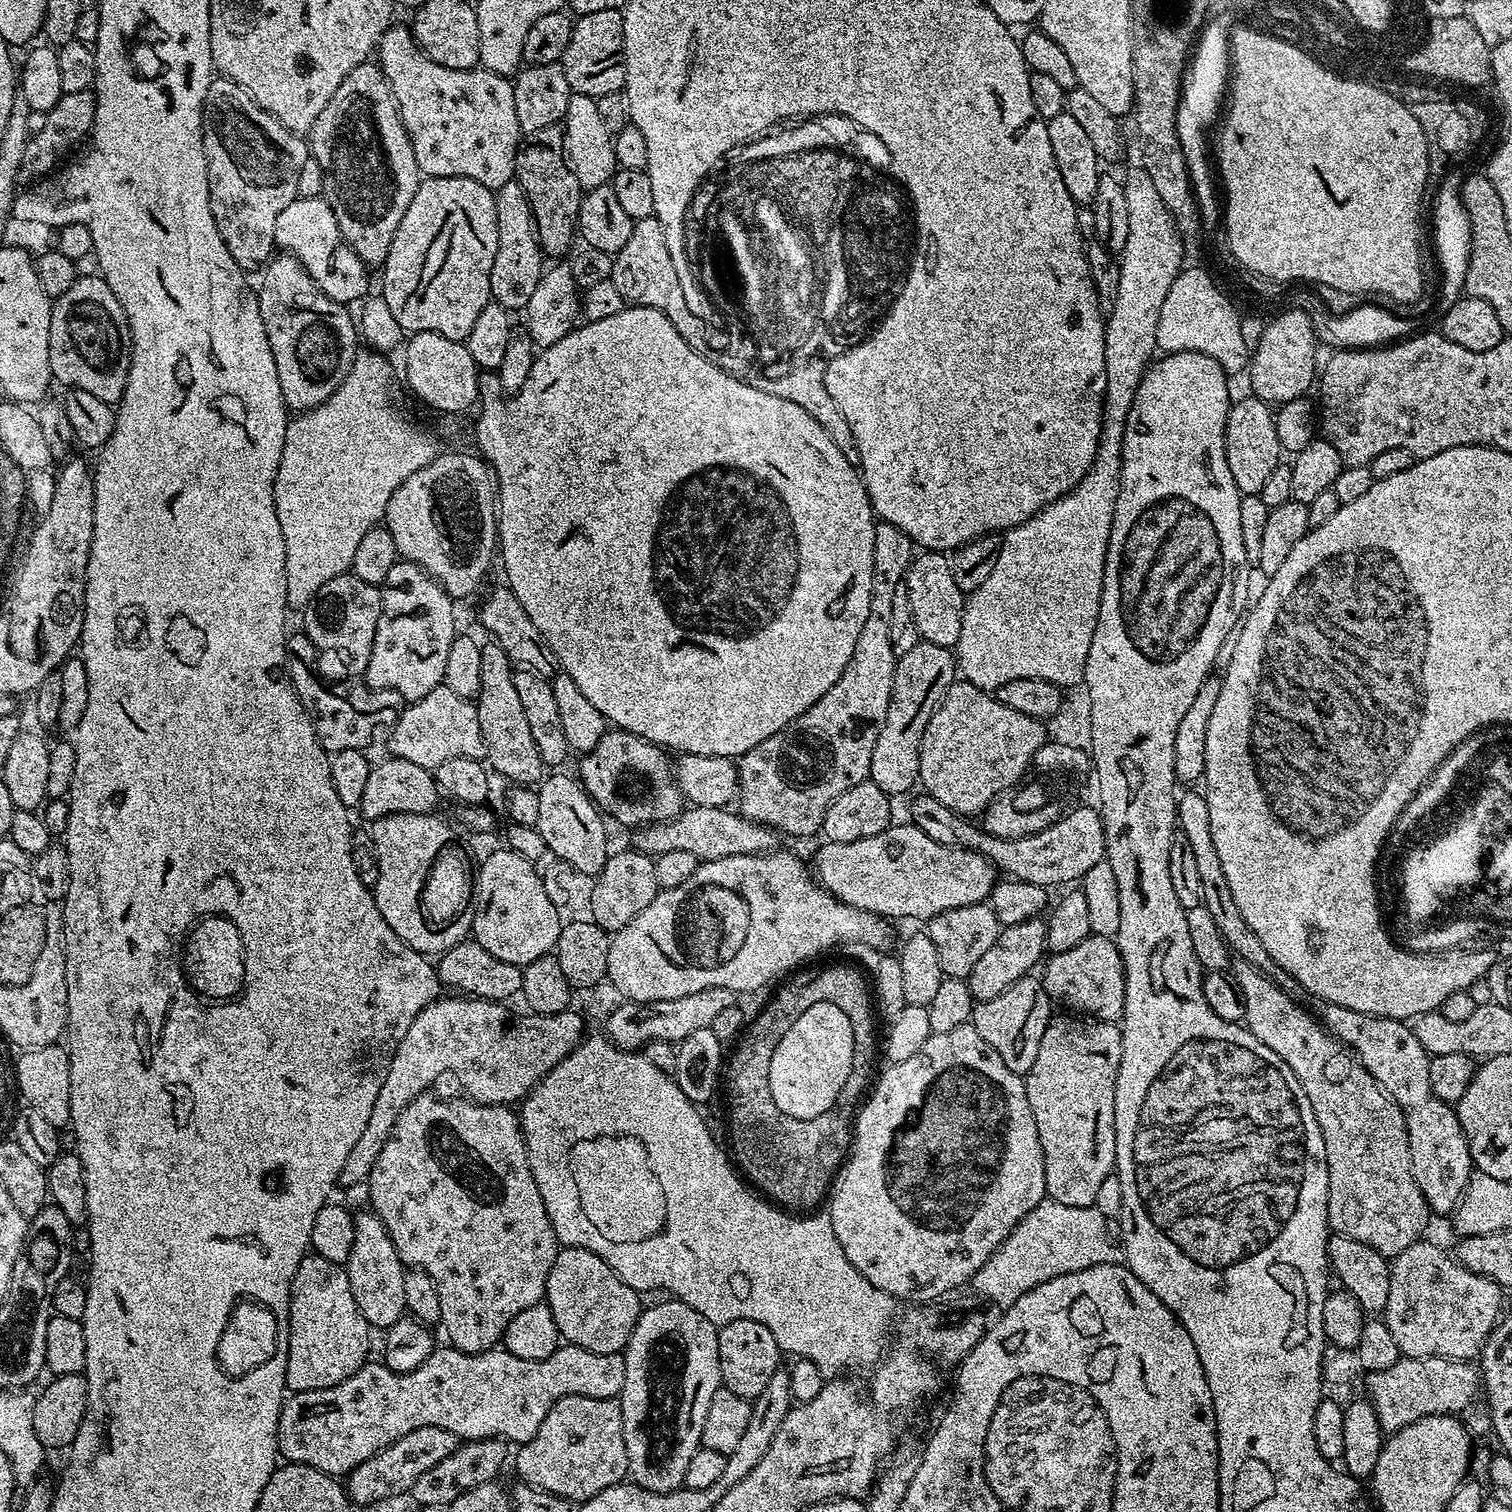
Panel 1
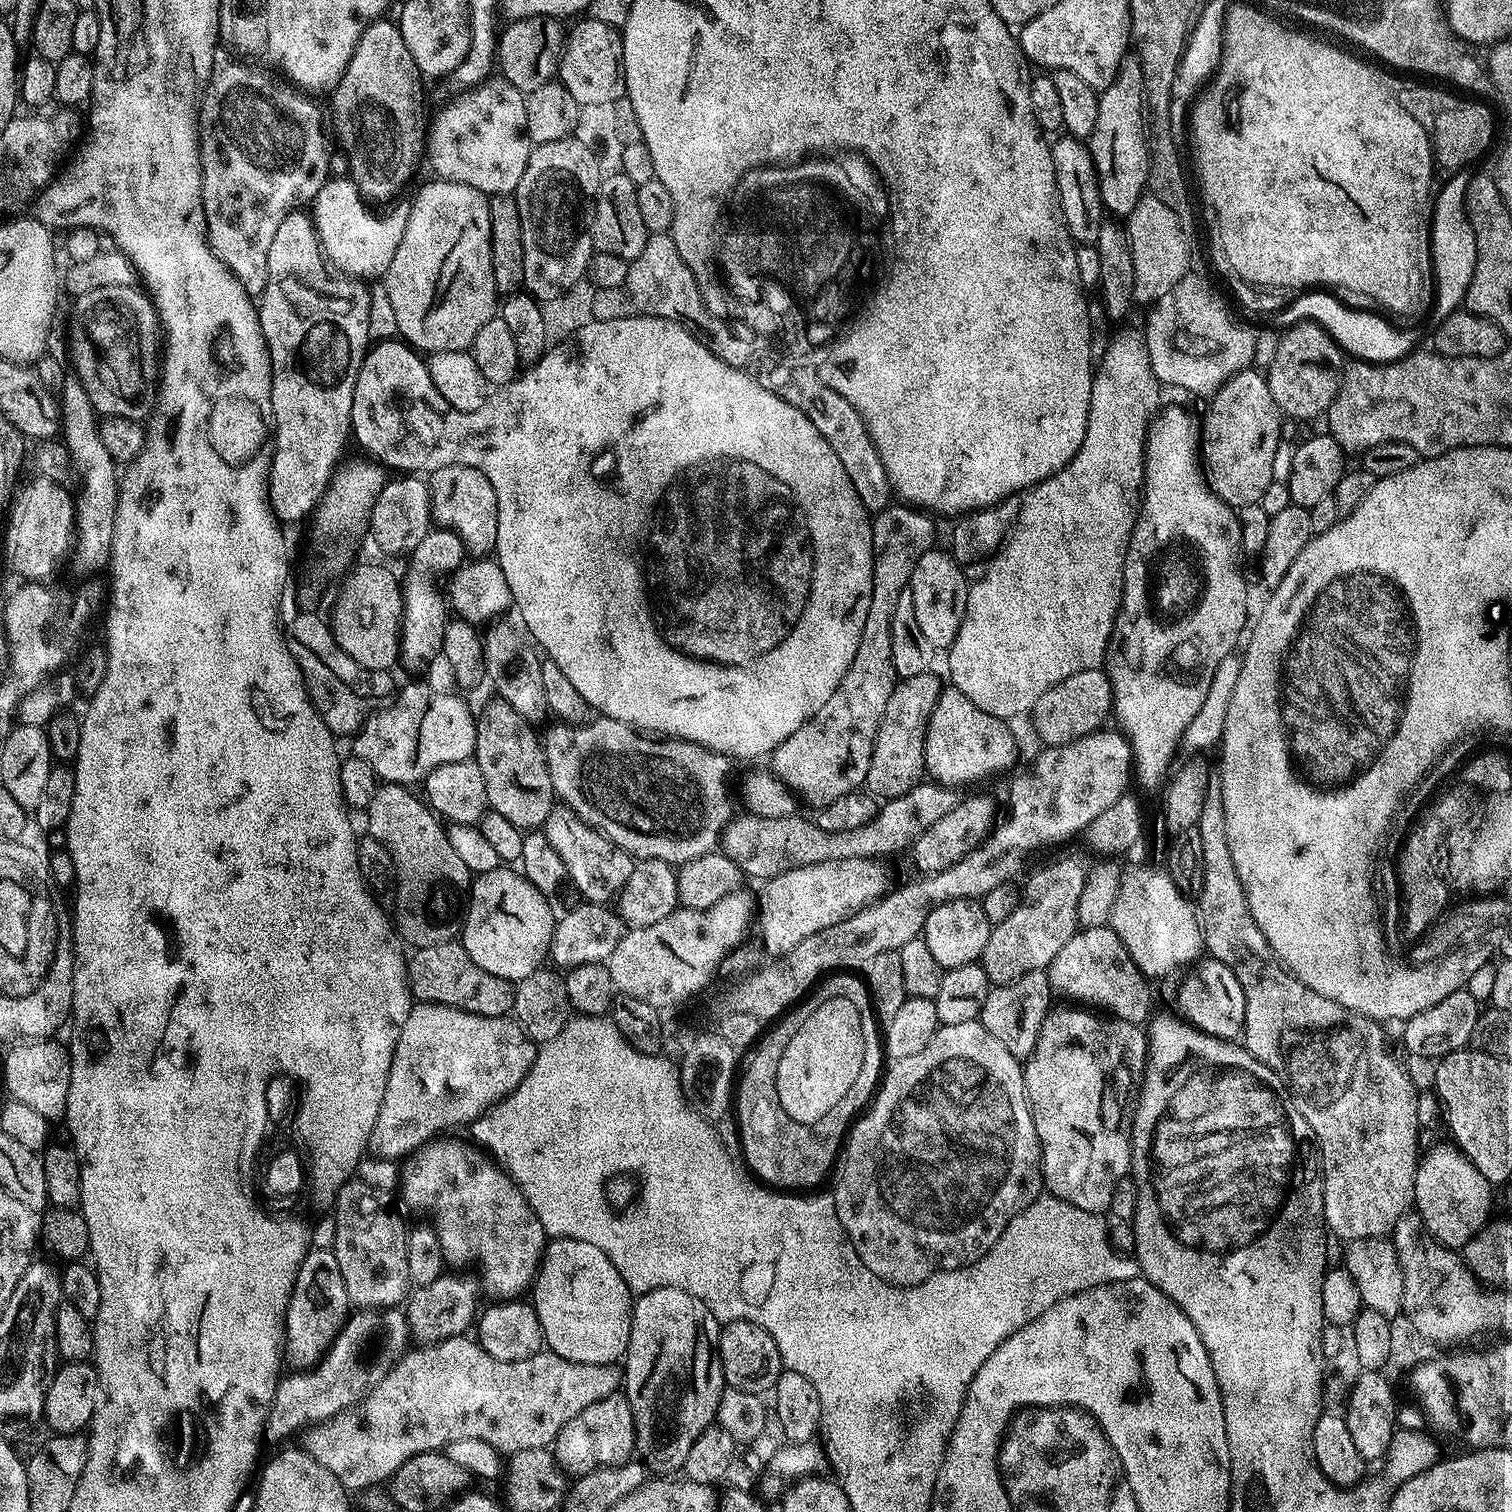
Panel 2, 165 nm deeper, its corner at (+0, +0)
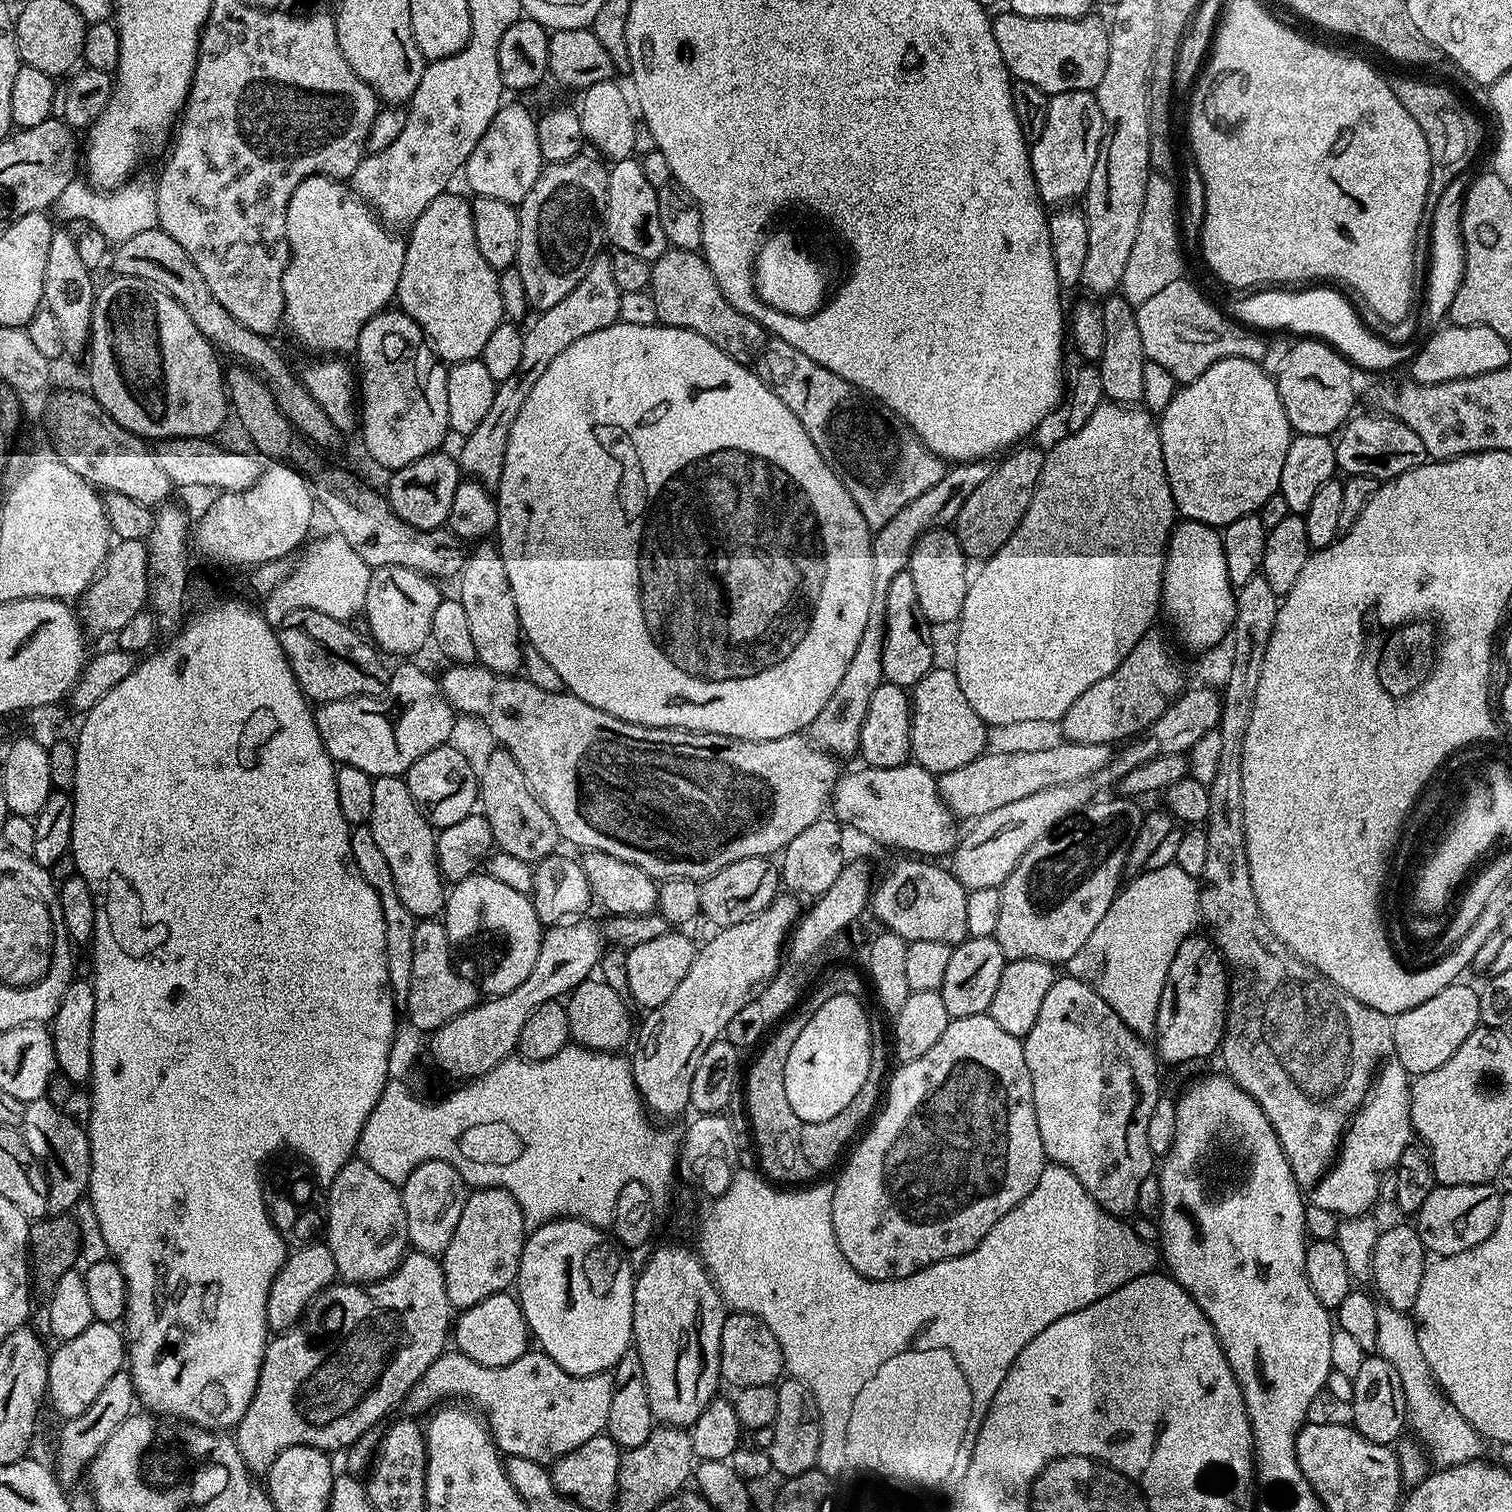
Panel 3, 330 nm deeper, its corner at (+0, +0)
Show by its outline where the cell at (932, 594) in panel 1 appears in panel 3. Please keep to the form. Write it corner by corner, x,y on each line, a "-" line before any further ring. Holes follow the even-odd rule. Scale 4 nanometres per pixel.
935,528
912,547
907,572
914,578
914,590
918,594
920,614
929,625
955,625
962,614
962,602
966,602
966,590
970,583
969,561
958,542
955,531
948,528

